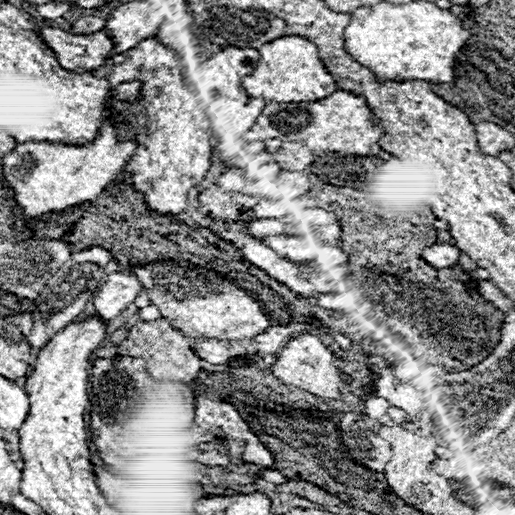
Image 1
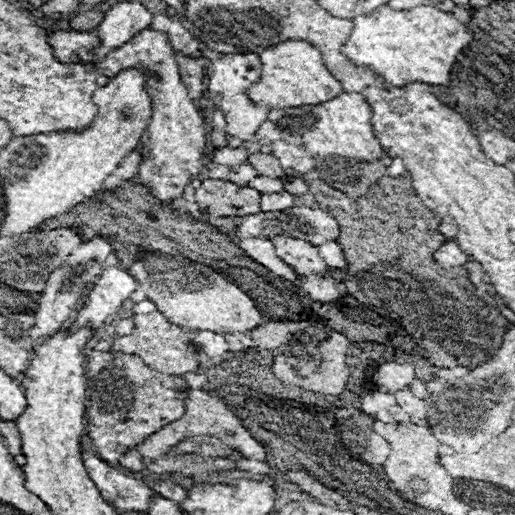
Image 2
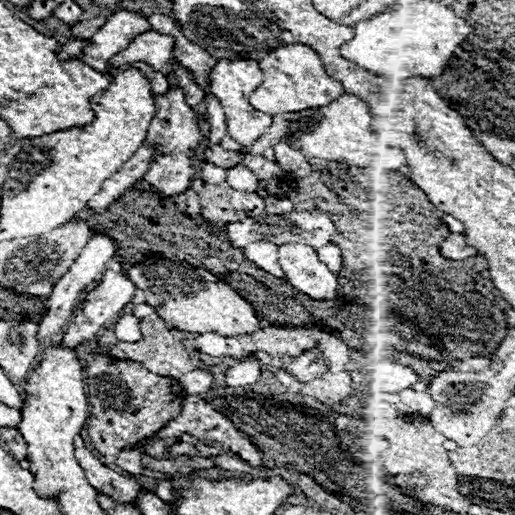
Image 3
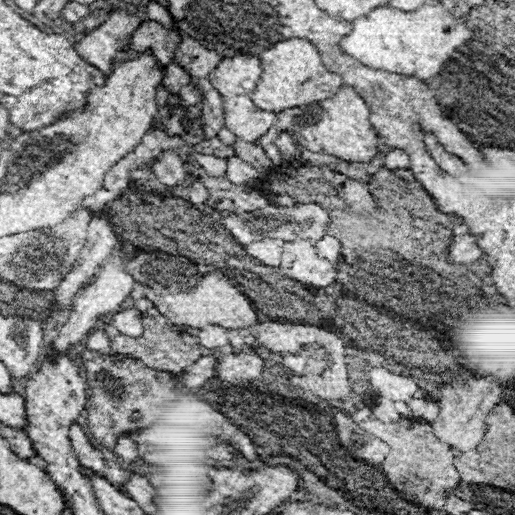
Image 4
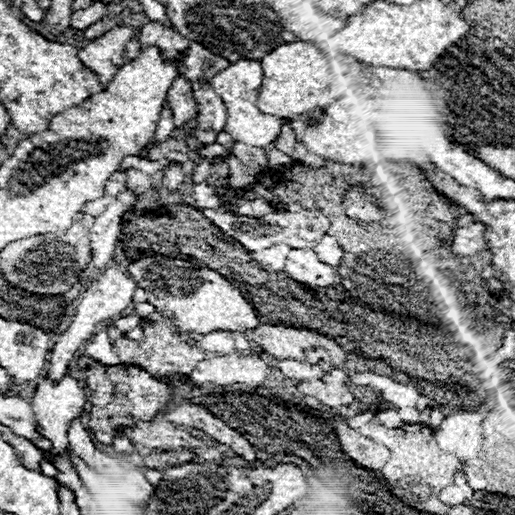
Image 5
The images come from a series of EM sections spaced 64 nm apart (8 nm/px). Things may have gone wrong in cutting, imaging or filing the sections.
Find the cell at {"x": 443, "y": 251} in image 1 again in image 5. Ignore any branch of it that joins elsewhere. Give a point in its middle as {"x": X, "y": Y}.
{"x": 468, "y": 241}

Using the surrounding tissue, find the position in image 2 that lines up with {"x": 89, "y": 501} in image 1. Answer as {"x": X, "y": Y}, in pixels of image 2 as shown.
{"x": 86, "y": 496}

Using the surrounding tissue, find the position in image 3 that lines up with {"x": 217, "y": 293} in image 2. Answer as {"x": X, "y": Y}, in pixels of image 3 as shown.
{"x": 217, "y": 298}

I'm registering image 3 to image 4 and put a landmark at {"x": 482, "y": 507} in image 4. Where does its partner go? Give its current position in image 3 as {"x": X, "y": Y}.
{"x": 482, "y": 502}

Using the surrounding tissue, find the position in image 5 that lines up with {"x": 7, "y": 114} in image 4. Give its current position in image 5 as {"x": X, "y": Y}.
{"x": 10, "y": 119}

